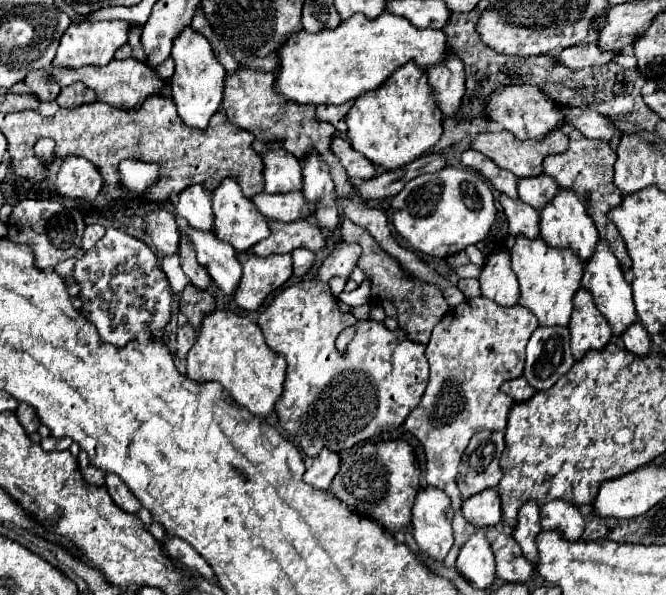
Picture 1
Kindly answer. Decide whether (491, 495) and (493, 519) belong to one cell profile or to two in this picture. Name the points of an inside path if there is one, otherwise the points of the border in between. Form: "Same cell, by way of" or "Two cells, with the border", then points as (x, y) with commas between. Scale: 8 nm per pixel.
Same cell, by way of (488, 513)

